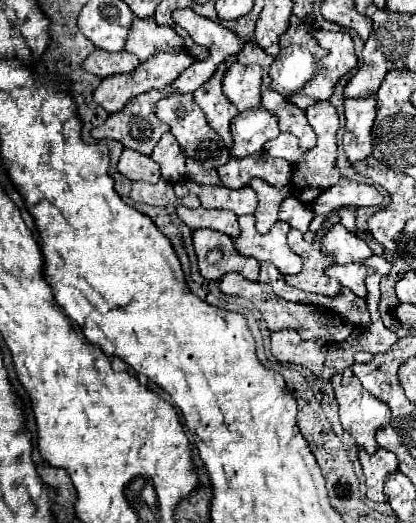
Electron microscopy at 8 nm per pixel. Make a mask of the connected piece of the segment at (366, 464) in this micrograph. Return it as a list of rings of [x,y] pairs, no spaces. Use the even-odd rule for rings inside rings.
[[[360,449],[360,463],[366,477],[366,497],[376,503],[386,503],[388,497],[384,493],[384,483],[390,475],[398,473],[398,459],[394,453],[380,449],[378,453],[368,453]]]

